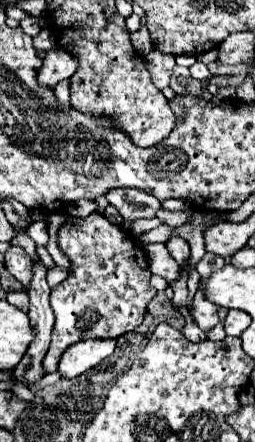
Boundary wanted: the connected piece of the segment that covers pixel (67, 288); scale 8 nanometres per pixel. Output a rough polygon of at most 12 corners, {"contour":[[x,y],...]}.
{"contour":[[105,215],[57,235],[75,277],[51,291],[45,373],[83,339],[141,325],[145,251]]}

